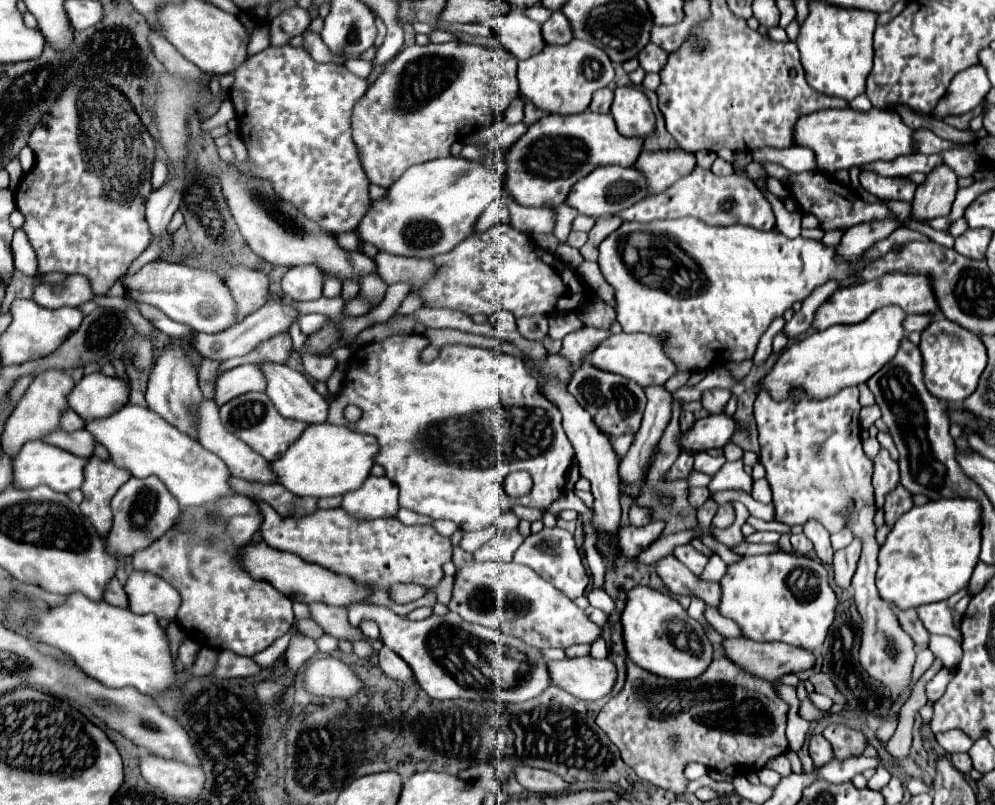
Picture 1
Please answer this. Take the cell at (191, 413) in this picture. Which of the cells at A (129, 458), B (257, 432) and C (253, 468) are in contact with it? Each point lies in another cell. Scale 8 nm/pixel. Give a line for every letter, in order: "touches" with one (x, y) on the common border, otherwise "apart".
A: touches (171, 425)
B: apart
C: touches (198, 420)

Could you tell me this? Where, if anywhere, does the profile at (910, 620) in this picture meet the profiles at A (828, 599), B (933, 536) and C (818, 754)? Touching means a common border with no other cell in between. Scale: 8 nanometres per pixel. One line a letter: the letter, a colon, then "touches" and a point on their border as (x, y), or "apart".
A: apart
B: touches (907, 609)
C: apart

